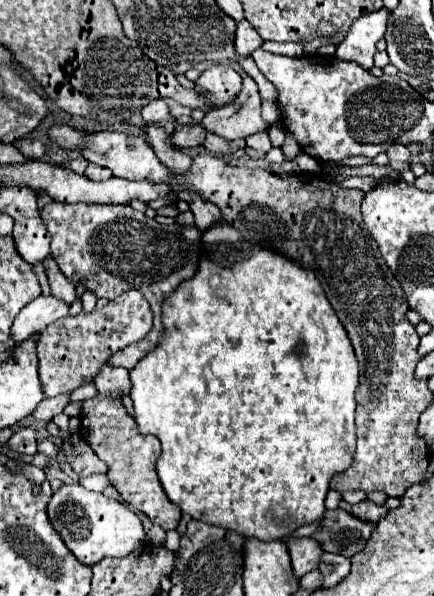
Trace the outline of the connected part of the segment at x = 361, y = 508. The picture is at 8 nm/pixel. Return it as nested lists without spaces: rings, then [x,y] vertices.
[[[341,501],[339,507],[345,509],[347,513],[351,513],[351,515],[363,519],[363,521],[373,521],[373,523],[377,523],[381,517],[385,517],[389,513],[389,509],[385,505],[375,505],[371,501],[361,501],[357,505],[351,505],[347,501]]]

